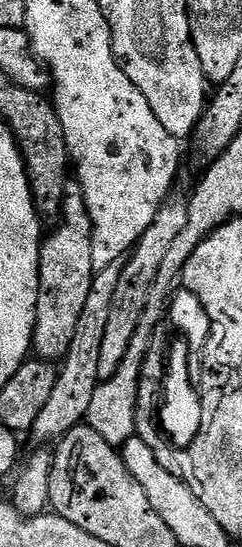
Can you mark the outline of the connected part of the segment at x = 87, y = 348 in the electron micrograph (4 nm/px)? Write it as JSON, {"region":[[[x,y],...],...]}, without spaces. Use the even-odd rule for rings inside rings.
{"region":[[[120,266],[108,267],[94,274],[87,306],[84,307],[83,313],[79,313],[71,349],[65,354],[65,358],[60,360],[55,389],[51,391],[47,405],[43,405],[43,413],[39,413],[39,417],[35,417],[33,422],[31,435],[41,442],[38,444],[52,444],[66,435],[71,428],[80,427],[85,423],[87,409],[91,409],[91,397],[95,397],[95,389],[98,383],[102,382],[99,373],[99,352],[103,346],[103,336],[107,333],[107,321],[111,321],[111,309],[117,300],[120,280]]]}

